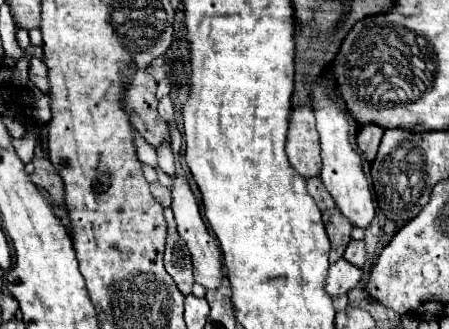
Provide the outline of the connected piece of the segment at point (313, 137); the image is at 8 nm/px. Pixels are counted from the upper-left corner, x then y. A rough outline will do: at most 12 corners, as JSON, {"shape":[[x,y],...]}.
{"shape":[[308,105],[292,111],[286,153],[304,177],[320,173],[320,137]]}

